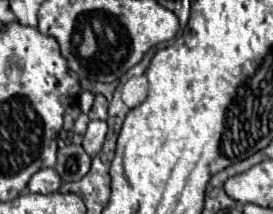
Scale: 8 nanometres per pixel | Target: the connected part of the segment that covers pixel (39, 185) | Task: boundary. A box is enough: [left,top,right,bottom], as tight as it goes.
[29,169,61,193]

